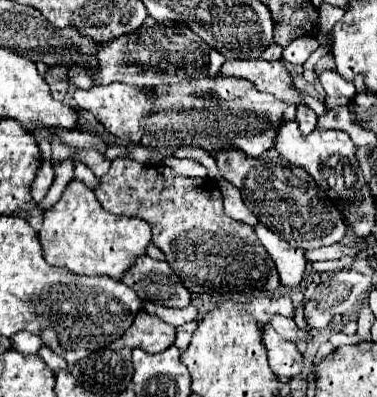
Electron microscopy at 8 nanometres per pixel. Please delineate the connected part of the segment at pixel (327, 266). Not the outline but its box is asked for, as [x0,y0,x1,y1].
[312,256,355,272]

